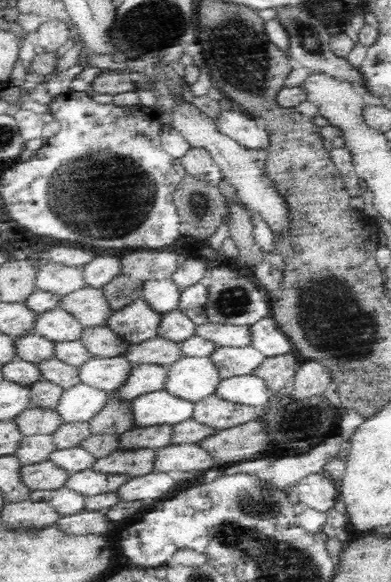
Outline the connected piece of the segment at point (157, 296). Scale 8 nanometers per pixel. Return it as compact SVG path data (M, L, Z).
M171 279L147 280L144 282L143 298L162 314L172 312L180 308L181 289Z

